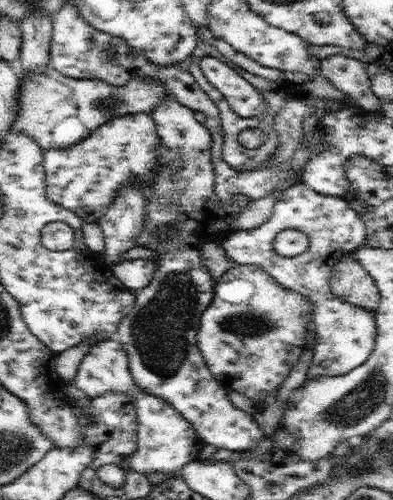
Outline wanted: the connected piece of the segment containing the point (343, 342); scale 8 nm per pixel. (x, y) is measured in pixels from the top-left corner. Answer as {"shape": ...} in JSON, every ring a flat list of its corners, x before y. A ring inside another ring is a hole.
{"shape":[[301,182,287,187,281,193,281,197,275,201,271,218,265,221,263,225,254,229,235,231,227,236,223,244,221,244,227,257,234,260,236,265,252,265,259,268,263,273,274,278,275,282,281,287,297,292,301,297,306,297,306,300,311,303,309,322,314,329,314,334,317,336,317,343,315,343,313,360,311,365,309,365,307,374,309,379,347,374,357,368,357,366,365,363,375,348,375,340,377,338,375,310,344,302,344,299,338,298,330,288,330,277,334,266,337,265,341,256,352,253,364,244,364,240,367,238,366,230,367,225,365,225,361,216,357,214,357,211,347,202,344,196,323,195],[288,228,299,229,304,232,310,242,309,249,295,258,280,256,273,249,277,233]]}

